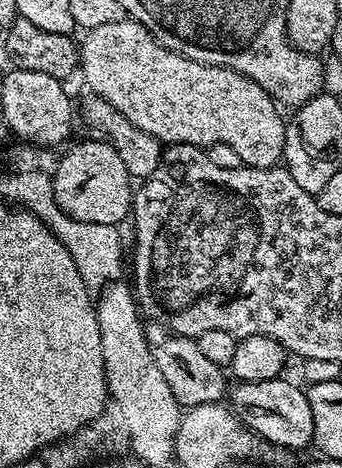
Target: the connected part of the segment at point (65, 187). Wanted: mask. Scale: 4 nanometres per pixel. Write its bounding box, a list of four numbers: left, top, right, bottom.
[51,138,134,226]

